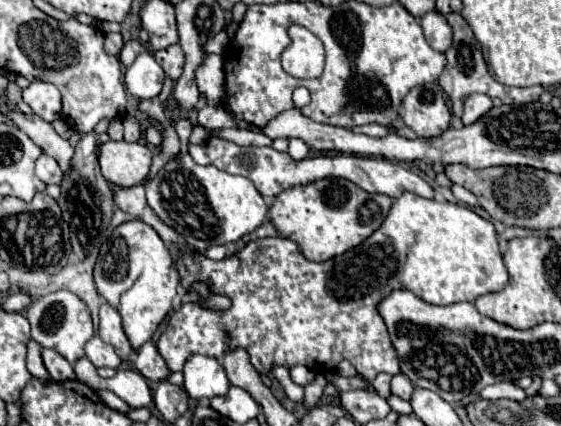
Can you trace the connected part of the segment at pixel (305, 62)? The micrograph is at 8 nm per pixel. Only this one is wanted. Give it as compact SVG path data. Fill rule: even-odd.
M305 27L289 29L291 45L281 53L283 69L299 79L319 77L325 65L323 43Z

